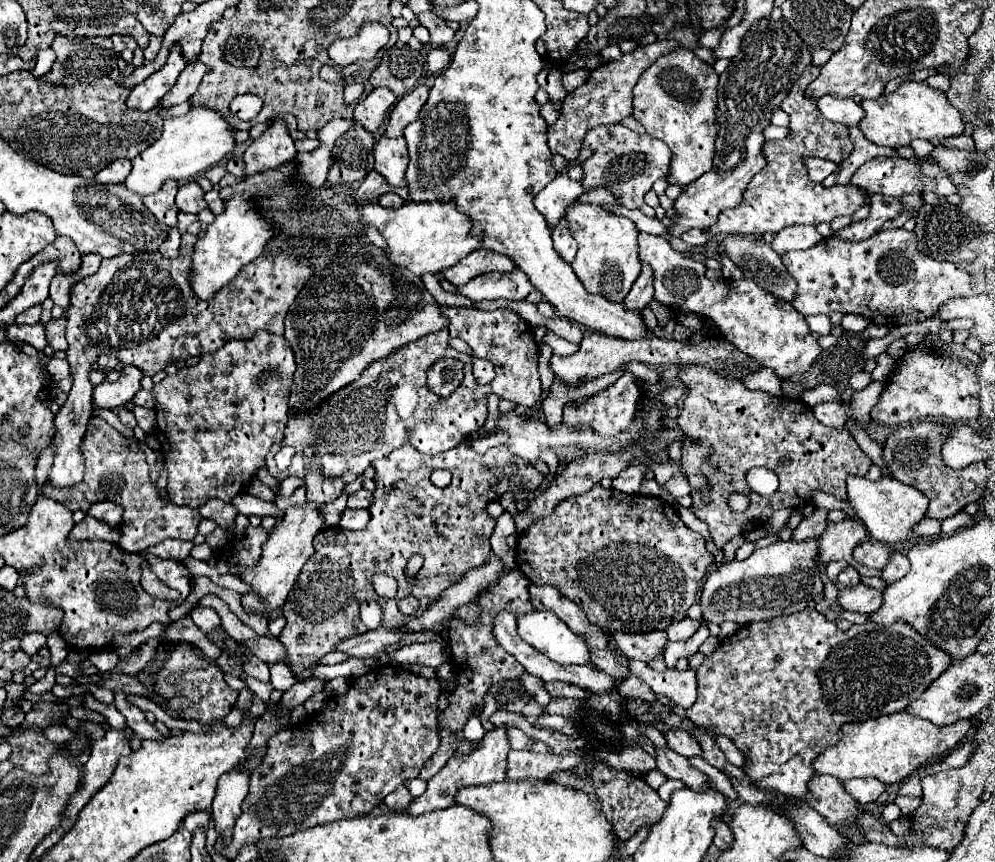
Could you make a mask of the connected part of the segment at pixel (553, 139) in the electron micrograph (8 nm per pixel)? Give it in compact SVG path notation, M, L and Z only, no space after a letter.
M657 40L647 46L639 46L637 50L623 54L619 60L611 60L601 64L597 70L589 74L589 80L569 92L563 100L561 116L553 126L547 128L547 146L553 154L563 156L567 162L575 162L581 150L581 144L585 140L587 130L601 126L601 124L617 124L623 118L631 116L633 112L633 88L641 76L643 70L647 70L661 54L677 48L679 44L675 40Z

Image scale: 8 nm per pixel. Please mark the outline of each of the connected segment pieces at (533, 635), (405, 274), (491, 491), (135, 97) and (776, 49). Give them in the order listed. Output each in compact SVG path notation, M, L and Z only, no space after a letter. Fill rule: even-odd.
M533 610L517 618L517 634L529 646L559 664L589 662L589 648L585 640L569 630L553 612Z
M365 234L345 240L345 244L337 244L337 248L329 252L329 260L321 262L321 270L315 274L317 276L311 276L305 282L285 318L283 336L291 344L297 364L297 388L289 390L289 408L293 412L311 412L321 400L325 400L325 396L333 396L333 392L339 392L349 386L349 382L357 380L371 362L383 360L401 344L415 342L447 324L447 318L439 312L435 298L427 292L421 278L413 276L407 268L393 268L393 264L385 260L385 250L369 246Z
M463 442L437 456L421 456L411 444L403 444L387 458L373 460L371 466L375 468L377 488L369 508L369 524L359 532L341 526L321 530L315 538L315 554L303 566L297 584L289 594L293 598L283 604L287 626L281 632L279 642L285 646L289 666L295 674L317 664L317 660L327 652L333 652L341 640L367 630L359 618L359 606L367 600L375 600L381 606L383 628L395 628L411 620L411 616L401 614L397 608L399 600L407 594L413 594L421 602L419 610L425 612L425 608L439 600L445 588L457 584L465 572L489 560L489 538L495 520L487 514L487 504L507 492L513 494L515 502L522 502L543 482L543 474L527 460L513 456L505 444L495 446L485 454L477 454ZM377 464L383 464L383 470L379 470ZM437 464L443 464L443 468L453 474L447 488L437 488L429 480L431 472L437 470ZM521 484L527 492L519 490ZM411 554L421 554L425 560L413 584L405 578L405 564ZM377 572L395 576L399 582L395 598L385 600L375 594L371 578Z
M175 44L169 50L167 62L153 72L149 78L145 78L141 84L137 84L129 98L127 98L127 106L129 108L137 108L137 110L151 110L155 108L161 98L173 88L177 76L185 70L185 60L183 60L183 52L181 52L181 44Z
M765 18L765 20L759 20L757 24L753 24L753 28L749 28L739 54L729 60L727 70L719 76L719 110L717 110L719 136L715 142L717 152L715 152L715 160L713 160L713 170L703 174L693 184L689 184L683 190L683 194L675 200L677 214L671 218L673 222L667 228L669 236L681 238L681 234L685 234L687 230L691 230L695 226L709 228L709 226L713 226L713 222L717 222L719 214L725 208L735 208L737 204L741 204L747 184L767 164L767 160L763 156L763 144L765 144L763 130L771 124L771 114L781 108L781 100L785 100L785 96L789 94L789 88L793 86L797 76L801 76L801 72L809 64L811 64L811 50L807 48L807 44L797 36L797 32L791 26L785 26L781 20L771 22L771 18Z

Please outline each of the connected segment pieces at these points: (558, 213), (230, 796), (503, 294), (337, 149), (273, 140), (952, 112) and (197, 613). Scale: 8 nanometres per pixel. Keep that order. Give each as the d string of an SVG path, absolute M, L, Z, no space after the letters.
M561 174L559 178L555 178L551 184L545 186L545 190L541 190L535 196L535 206L543 212L543 216L547 218L549 230L553 230L557 226L557 220L561 220L567 212L567 206L581 194L585 194L585 186L581 182L573 182L567 174Z
M241 770L227 772L219 778L217 796L213 800L213 822L223 844L229 844L229 836L233 836L233 824L241 814L241 802L247 796L249 774Z
M515 268L509 274L483 274L473 278L469 284L459 288L463 296L471 298L473 302L481 302L481 300L495 300L495 298L507 298L507 300L525 300L529 292L535 290L535 286L531 284L531 280L525 276L525 272L521 272L519 268Z
M353 124L353 128L335 140L331 156L339 162L343 182L359 182L373 170L373 144L373 134L361 124Z
M277 120L261 138L253 140L253 144L245 150L245 174L253 176L269 168L279 168L281 164L293 160L295 154L297 150L285 124Z
M905 78L895 92L879 96L875 100L863 100L861 106L865 110L865 118L859 122L859 128L867 140L879 146L897 148L897 146L909 146L909 142L915 138L935 142L963 134L961 114L957 112L957 108L953 108L953 104L949 104L945 92L911 78Z
M195 606L191 610L191 618L193 622L205 632L205 634L215 634L221 628L221 618L213 608L207 606Z

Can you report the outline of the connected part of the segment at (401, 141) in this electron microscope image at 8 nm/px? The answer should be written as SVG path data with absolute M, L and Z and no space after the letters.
M387 138L375 144L375 170L387 180L389 186L407 186L405 170L407 170L409 154L405 138Z

